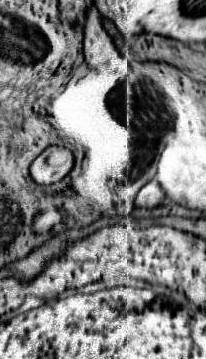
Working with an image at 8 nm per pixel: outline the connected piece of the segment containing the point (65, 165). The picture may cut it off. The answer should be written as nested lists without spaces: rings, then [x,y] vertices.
[[[64,146],[46,148],[30,166],[30,174],[38,184],[60,182],[74,168],[74,156]]]

